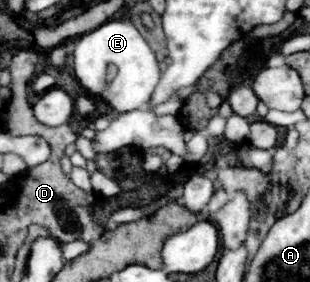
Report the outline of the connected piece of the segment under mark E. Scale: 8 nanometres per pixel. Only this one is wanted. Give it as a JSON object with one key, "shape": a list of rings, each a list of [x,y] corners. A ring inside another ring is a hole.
{"shape":[[[109,20],[99,28],[75,38],[73,72],[89,94],[101,96],[117,112],[137,110],[149,102],[161,76],[153,50],[131,20]],[[109,64],[115,66],[113,74],[107,74]]]}

